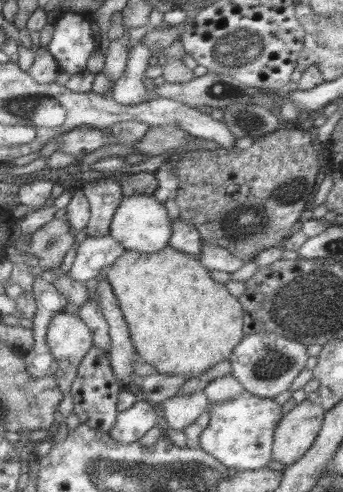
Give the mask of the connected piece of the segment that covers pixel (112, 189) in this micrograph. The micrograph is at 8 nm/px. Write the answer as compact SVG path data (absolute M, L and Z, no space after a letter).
M96 179L85 183L82 193L90 203L90 220L87 225L89 237L109 235L112 217L124 196L120 182Z

